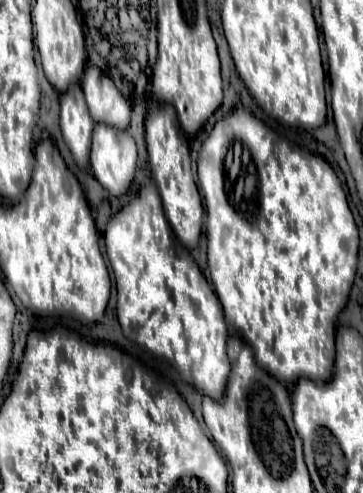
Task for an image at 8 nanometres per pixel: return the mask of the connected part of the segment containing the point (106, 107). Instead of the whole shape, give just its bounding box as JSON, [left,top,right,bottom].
[81,63,131,129]

